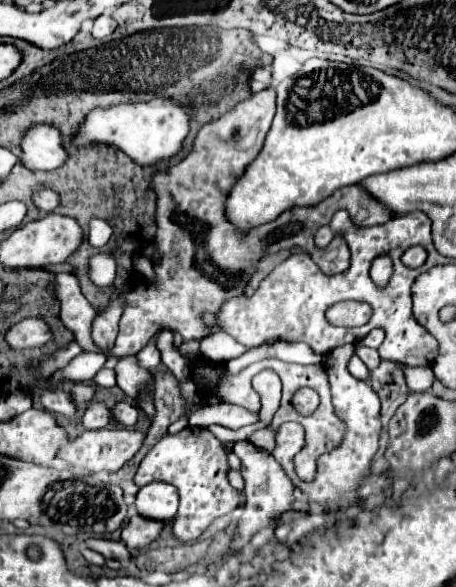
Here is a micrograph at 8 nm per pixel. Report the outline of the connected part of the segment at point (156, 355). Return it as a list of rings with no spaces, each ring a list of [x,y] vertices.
[[[157,332],[157,333],[153,336],[153,338],[151,338],[151,340],[149,341],[149,344],[147,344],[147,346],[145,346],[145,348],[143,348],[143,350],[139,350],[139,352],[137,352],[137,356],[135,356],[135,358],[137,358],[137,362],[139,362],[139,366],[141,366],[141,368],[145,368],[145,370],[149,370],[149,372],[153,372],[153,370],[155,370],[155,368],[157,368],[157,366],[159,366],[159,364],[161,364],[161,352],[159,352],[159,350],[157,350],[157,348],[156,348],[156,346],[155,346],[155,336],[157,336],[158,333],[159,333],[159,332]]]

